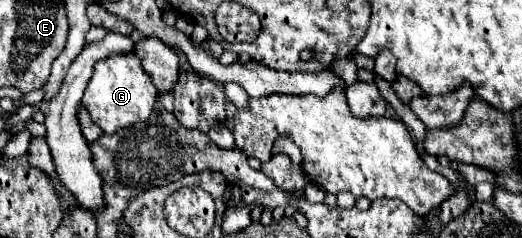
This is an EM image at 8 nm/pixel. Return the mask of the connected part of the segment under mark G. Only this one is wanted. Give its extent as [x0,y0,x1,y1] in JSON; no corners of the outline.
[82,53,156,133]

